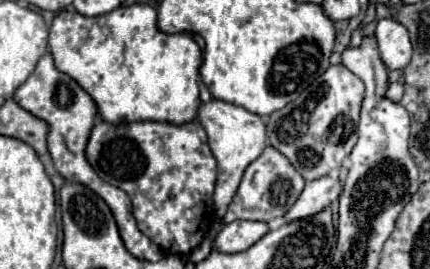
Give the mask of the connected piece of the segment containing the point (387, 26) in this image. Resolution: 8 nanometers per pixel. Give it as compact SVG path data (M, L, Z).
M379 19L375 37L379 41L379 53L387 69L405 69L411 61L409 31L395 19Z

